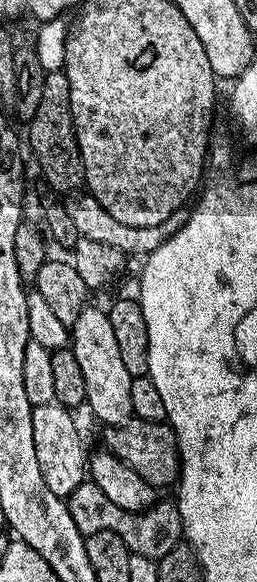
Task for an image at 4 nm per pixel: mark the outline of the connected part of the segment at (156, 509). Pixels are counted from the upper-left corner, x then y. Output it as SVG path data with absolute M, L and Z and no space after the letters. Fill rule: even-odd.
M91 481L78 485L78 489L74 489L74 493L68 496L66 502L70 509L70 517L74 517L74 525L78 525L85 537L90 533L113 531L118 533L118 537L122 537L122 541L126 541L128 550L133 555L157 561L181 546L180 510L175 502L157 501L147 511L118 509L118 505L114 505L114 501L110 501L110 497L106 497L106 493L102 493L102 489L98 489L98 485Z

